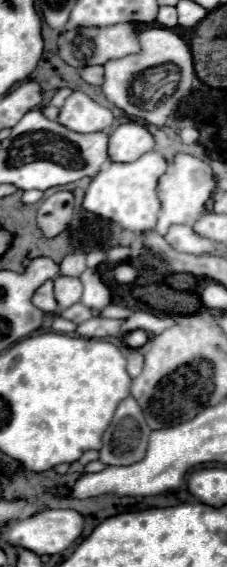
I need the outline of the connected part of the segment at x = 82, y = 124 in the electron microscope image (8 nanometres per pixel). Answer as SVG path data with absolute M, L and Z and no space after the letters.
M74 91L66 103L60 107L58 121L78 133L92 133L92 131L110 131L114 115L108 107L98 105L86 93Z

